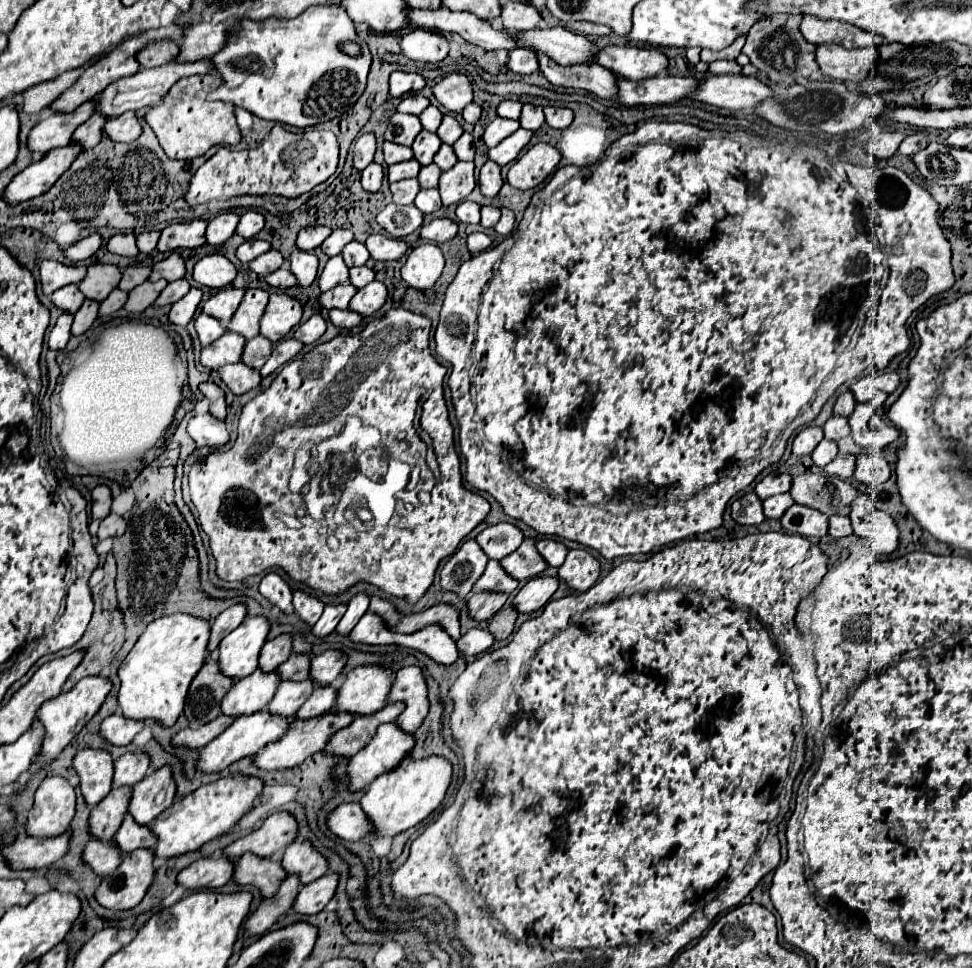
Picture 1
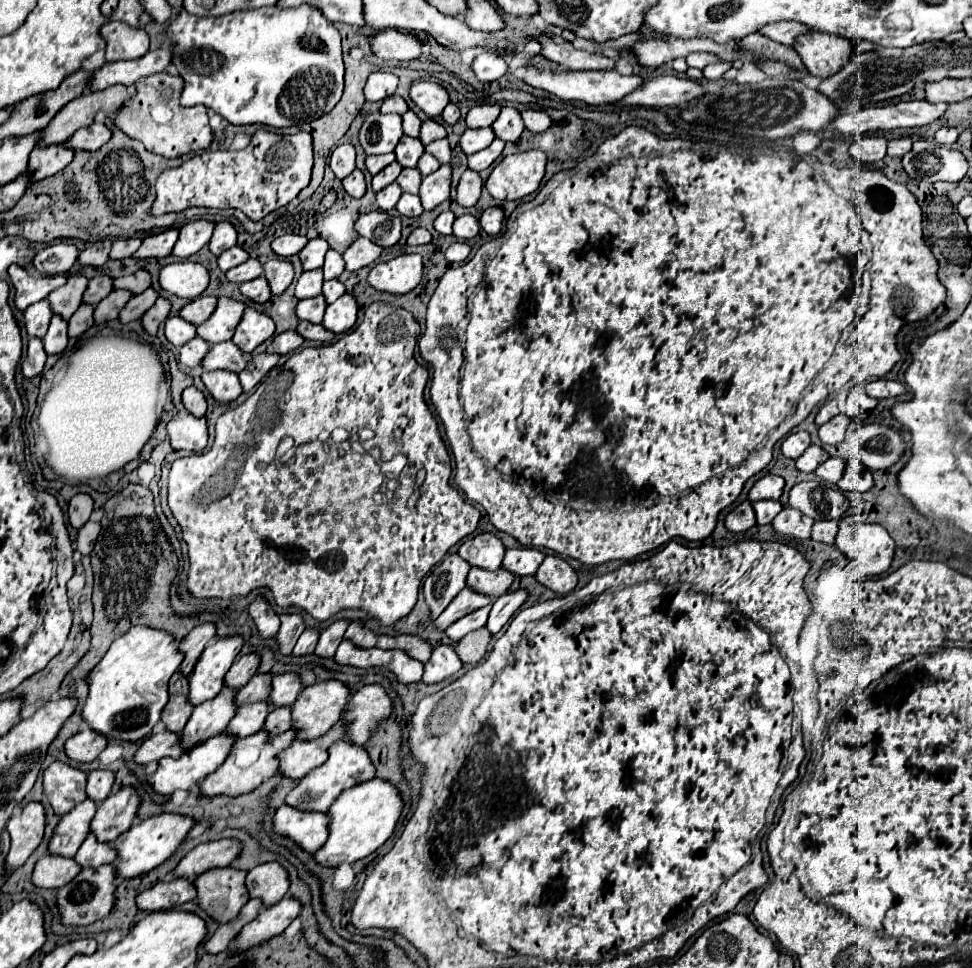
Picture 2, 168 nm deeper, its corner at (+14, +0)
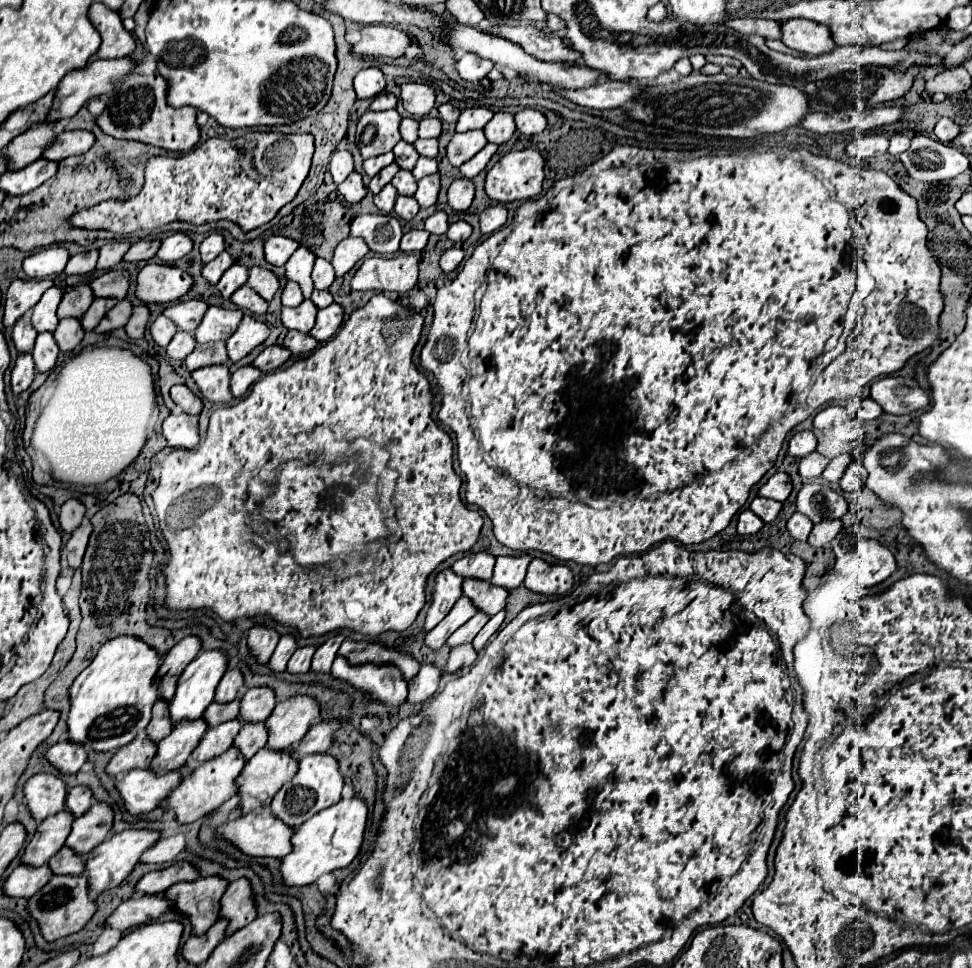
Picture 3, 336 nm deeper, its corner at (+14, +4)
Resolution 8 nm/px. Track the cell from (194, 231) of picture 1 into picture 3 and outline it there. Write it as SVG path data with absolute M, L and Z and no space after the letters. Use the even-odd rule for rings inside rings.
M140 240L130 246L130 250L124 254L124 262L140 262L150 260L160 248L160 240Z

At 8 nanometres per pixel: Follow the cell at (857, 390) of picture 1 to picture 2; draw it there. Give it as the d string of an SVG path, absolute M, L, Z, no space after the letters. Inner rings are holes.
M864 382L854 386L848 394L848 400L846 400L846 416L848 418L864 418L870 410L874 410L874 406L878 404L878 400L870 398L866 392L864 392Z

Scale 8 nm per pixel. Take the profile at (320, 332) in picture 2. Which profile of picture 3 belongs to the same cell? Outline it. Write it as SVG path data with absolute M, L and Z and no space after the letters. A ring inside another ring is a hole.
M288 332L282 346L288 348L292 356L302 356L302 354L312 352L318 346L318 342L312 340L312 336L306 336L302 332Z

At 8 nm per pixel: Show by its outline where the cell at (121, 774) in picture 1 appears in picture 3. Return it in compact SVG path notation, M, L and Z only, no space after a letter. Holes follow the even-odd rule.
M84 786L70 788L64 804L66 804L66 810L68 810L74 818L78 818L78 816L82 816L82 814L90 808L90 804L92 804L92 794L90 794L90 790L84 788Z

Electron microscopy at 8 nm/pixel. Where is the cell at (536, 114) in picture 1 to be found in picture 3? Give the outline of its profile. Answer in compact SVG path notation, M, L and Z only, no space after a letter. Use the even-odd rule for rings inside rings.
M498 112L494 114L494 118L484 126L484 134L488 142L494 144L504 144L510 140L510 136L516 132L516 126L512 124L514 116L506 114L506 112Z

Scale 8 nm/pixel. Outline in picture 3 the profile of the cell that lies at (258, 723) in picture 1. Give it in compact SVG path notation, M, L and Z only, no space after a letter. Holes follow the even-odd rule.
M184 766L164 776L136 768L126 776L118 776L114 780L114 788L118 792L118 798L122 800L124 810L132 816L142 816L152 812L166 798L166 794L172 792L184 772L190 772L190 768Z

